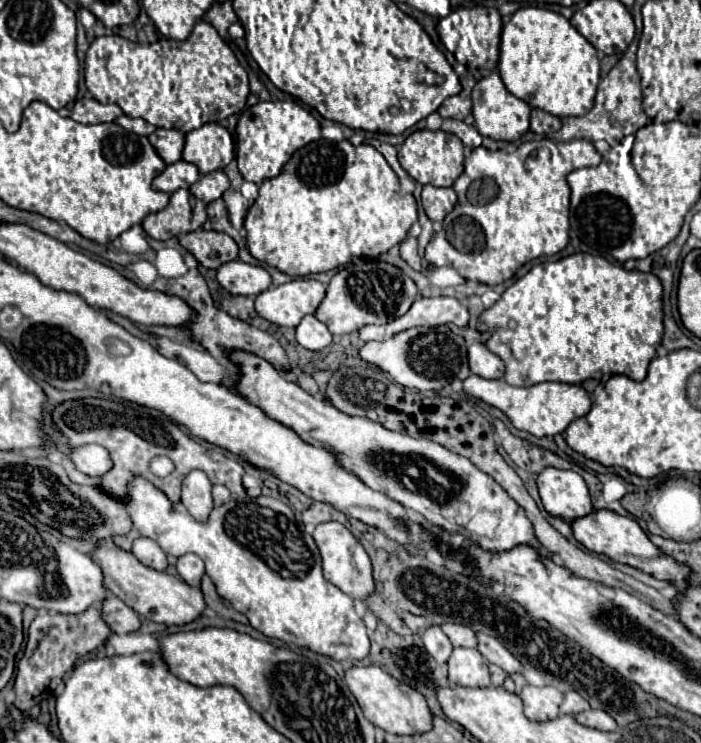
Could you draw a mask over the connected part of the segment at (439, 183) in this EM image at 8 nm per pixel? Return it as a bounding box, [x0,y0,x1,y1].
[398,129,464,187]

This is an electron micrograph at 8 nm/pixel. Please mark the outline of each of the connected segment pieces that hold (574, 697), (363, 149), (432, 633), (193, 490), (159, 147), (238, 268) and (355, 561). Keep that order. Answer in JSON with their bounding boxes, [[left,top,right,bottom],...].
[[560,691,590,715],[244,139,416,277],[422,627,452,665],[182,471,214,521],[150,129,184,165],[218,259,272,297],[312,521,374,601]]

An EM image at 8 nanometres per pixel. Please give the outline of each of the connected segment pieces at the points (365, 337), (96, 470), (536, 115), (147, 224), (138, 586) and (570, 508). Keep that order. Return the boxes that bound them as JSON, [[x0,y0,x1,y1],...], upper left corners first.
[[360,325,386,341],[70,445,110,475],[530,109,562,135],[142,189,206,241],[92,541,206,625],[536,467,592,521]]

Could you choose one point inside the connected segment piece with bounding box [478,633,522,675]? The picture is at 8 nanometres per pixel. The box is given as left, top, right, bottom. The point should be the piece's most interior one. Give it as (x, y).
(490, 647)

